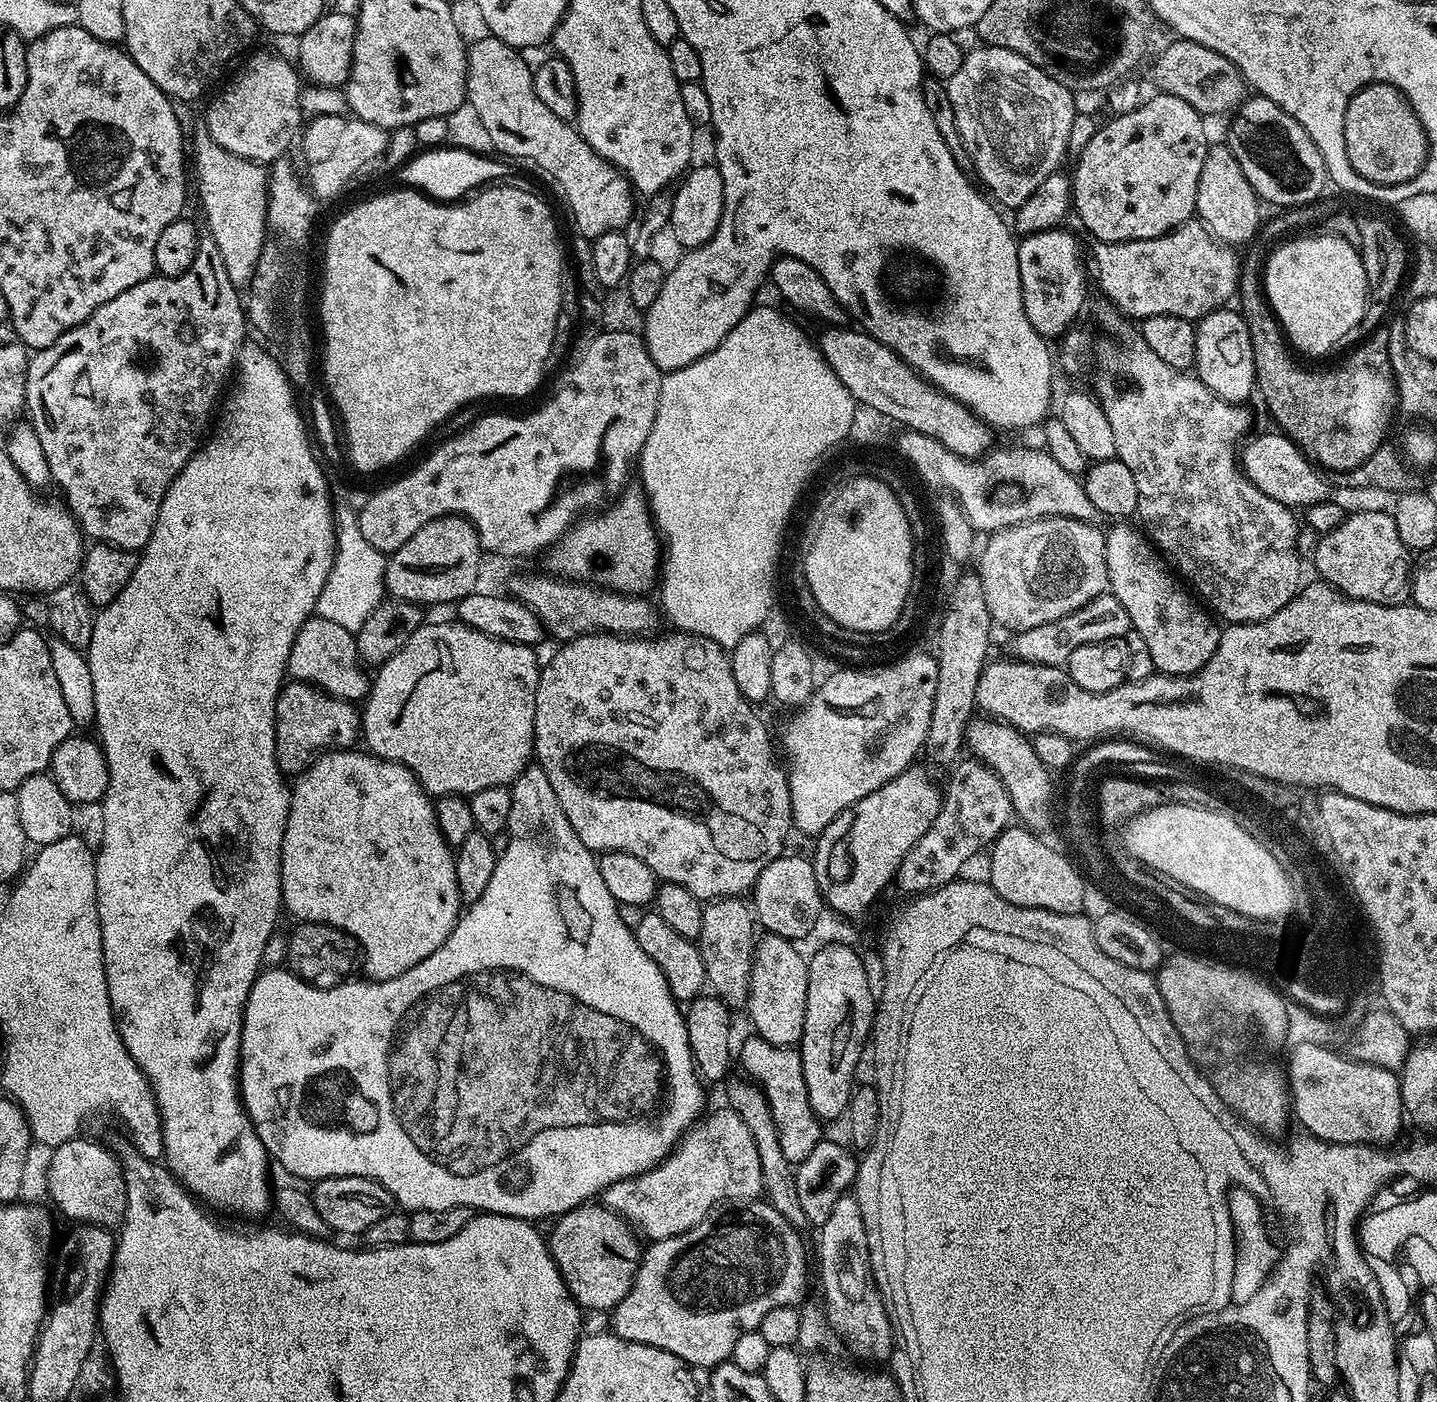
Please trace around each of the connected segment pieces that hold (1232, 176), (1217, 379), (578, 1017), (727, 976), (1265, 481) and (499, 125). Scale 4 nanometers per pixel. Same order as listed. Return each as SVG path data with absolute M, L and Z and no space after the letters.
M1213 143L1202 162L1202 174L1198 174L1195 215L1221 244L1244 246L1260 229L1262 223L1260 207L1262 207L1260 197L1250 186L1246 174L1242 174L1242 166L1238 166L1238 158L1234 158L1227 143Z
M1227 307L1216 309L1196 324L1195 375L1218 398L1231 404L1244 404L1256 388L1254 354L1250 342L1248 322L1239 311L1228 312Z
M529 766L525 768L524 773L510 786L512 790L512 805L510 806L510 818L508 819L507 834L508 845L504 853L497 855L494 874L490 878L490 883L486 885L486 891L482 893L482 898L478 902L467 905L466 911L457 920L450 938L430 958L418 962L406 974L398 974L398 978L389 980L370 980L367 978L349 979L347 982L337 983L335 988L315 988L308 984L300 976L295 976L289 972L287 967L270 968L261 971L252 984L252 989L248 995L248 1001L244 1003L244 1021L242 1022L242 1034L240 1035L240 1098L244 1101L244 1109L252 1119L254 1130L258 1138L262 1138L262 1146L268 1151L269 1157L276 1160L292 1176L297 1176L300 1180L325 1180L331 1176L364 1176L367 1180L377 1180L377 1182L391 1194L393 1201L401 1209L411 1210L412 1212L421 1212L422 1210L434 1210L435 1212L445 1212L454 1206L466 1206L473 1210L483 1210L484 1212L493 1212L503 1216L513 1216L519 1220L529 1222L541 1222L547 1216L559 1218L572 1208L578 1208L581 1204L599 1197L614 1182L625 1180L631 1176L637 1176L643 1172L649 1172L657 1164L663 1162L668 1157L668 1153L680 1143L680 1137L701 1119L704 1108L704 1088L705 1085L700 1079L700 1074L696 1070L696 1061L692 1058L690 1042L686 1034L686 1022L684 1021L684 1012L681 1005L672 996L672 991L668 989L666 978L642 950L636 941L636 933L633 929L626 926L620 917L620 905L606 890L606 882L602 882L602 874L598 870L596 861L597 853L591 852L588 847L582 843L574 834L562 806L558 802L558 794L554 794L554 786L550 786L550 778L539 766Z
M726 896L704 904L702 930L700 931L700 953L702 966L706 966L706 984L729 1010L743 1009L748 1003L752 949L754 947L753 909L743 904L743 899Z
M1279 430L1271 431L1265 436L1253 435L1239 449L1238 463L1245 478L1254 482L1254 486L1258 486L1266 498L1274 498L1274 502L1282 502L1293 510L1307 510L1311 504L1329 499L1330 484L1325 473L1300 451L1289 436Z
M484 34L481 40L467 45L468 99L480 119L483 135L488 136L496 152L504 158L529 160L548 176L553 176L564 191L564 200L572 211L576 228L587 238L595 238L627 229L632 216L634 189L614 165L602 159L580 137L569 121L558 118L534 94L531 63L523 60L517 49L511 48L494 35Z

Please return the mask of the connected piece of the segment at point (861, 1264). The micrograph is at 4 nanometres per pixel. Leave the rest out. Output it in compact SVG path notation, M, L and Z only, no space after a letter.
M855 1195L838 1199L833 1213L820 1226L820 1280L824 1292L822 1304L829 1329L856 1356L872 1362L887 1363L893 1356L892 1324L870 1268L871 1247L866 1242L864 1215Z

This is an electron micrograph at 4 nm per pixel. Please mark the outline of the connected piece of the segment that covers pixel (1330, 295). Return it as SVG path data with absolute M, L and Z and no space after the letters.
M1312 234L1289 238L1268 253L1262 277L1264 295L1268 298L1269 309L1280 321L1289 345L1297 353L1324 356L1335 344L1337 346L1341 343L1344 335L1357 328L1364 317L1364 308L1369 302L1366 270L1363 269L1357 245L1352 240L1343 240L1340 236L1308 235Z

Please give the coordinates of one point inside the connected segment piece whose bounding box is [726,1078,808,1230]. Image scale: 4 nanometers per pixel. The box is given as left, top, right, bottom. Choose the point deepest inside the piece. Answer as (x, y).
(747, 1100)

